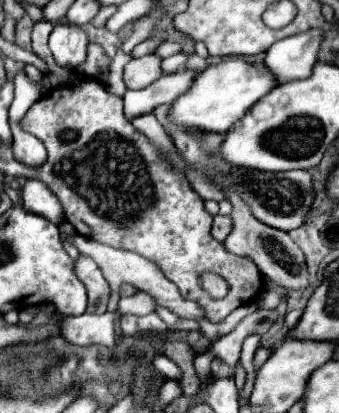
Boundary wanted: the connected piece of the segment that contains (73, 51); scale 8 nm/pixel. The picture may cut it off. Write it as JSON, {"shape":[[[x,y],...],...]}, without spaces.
{"shape":[[[54,24],[54,30],[50,34],[50,50],[60,66],[76,68],[86,60],[86,46],[88,36],[82,28],[72,24]]]}

